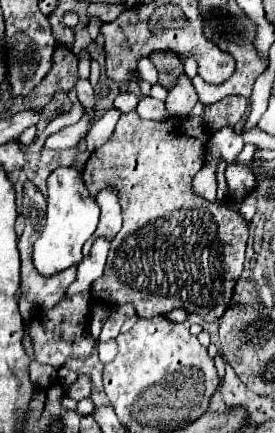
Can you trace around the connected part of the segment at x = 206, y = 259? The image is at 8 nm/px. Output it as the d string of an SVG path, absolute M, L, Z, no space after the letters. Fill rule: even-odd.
M228 96L222 98L220 102L214 102L214 104L210 104L210 106L204 106L202 116L198 116L198 118L166 118L166 120L162 120L162 122L142 120L142 118L138 118L136 110L132 110L132 112L120 116L120 120L118 120L118 124L116 124L116 128L114 128L110 140L108 140L104 146L100 146L98 150L94 150L94 152L90 154L90 160L86 162L84 172L82 172L86 188L90 190L92 196L96 196L96 192L102 190L102 186L110 186L110 184L112 184L114 188L118 188L118 198L120 198L122 216L124 216L124 224L122 224L120 232L118 232L118 234L114 236L114 240L112 240L112 248L110 248L110 254L108 254L106 270L104 270L104 274L92 284L92 296L94 296L94 298L98 298L98 300L102 300L104 304L110 304L110 306L120 306L120 304L132 302L134 308L136 308L136 312L138 312L142 318L146 318L146 316L158 316L160 312L170 312L170 310L176 310L176 308L184 308L184 310L188 310L190 314L196 312L204 322L216 322L216 320L220 320L220 316L222 316L222 314L226 312L226 308L230 306L230 300L232 300L232 294L234 294L234 284L236 284L236 280L238 280L238 276L240 276L240 272L242 272L244 250L246 250L246 240L248 240L250 222L248 222L240 212L232 210L232 208L228 206L228 202L218 202L218 200L216 200L216 202L208 202L208 200L204 200L202 196L198 196L198 194L194 192L194 188L192 188L192 178L196 176L196 172L198 172L198 170L202 168L202 164L204 164L204 150L206 150L206 144L208 144L212 132L216 132L216 130L220 130L220 128L224 128L224 126L234 126L234 124L242 118L246 104L248 104L248 100L242 96Z

